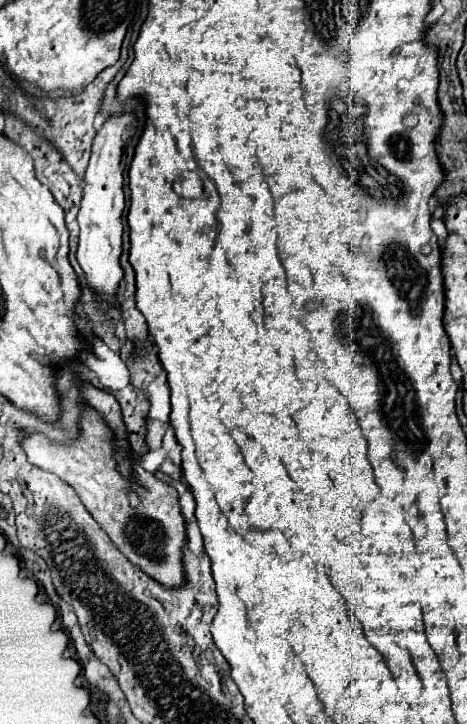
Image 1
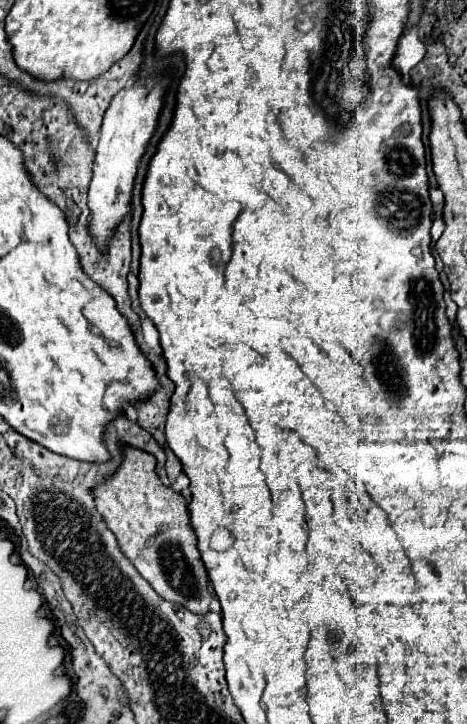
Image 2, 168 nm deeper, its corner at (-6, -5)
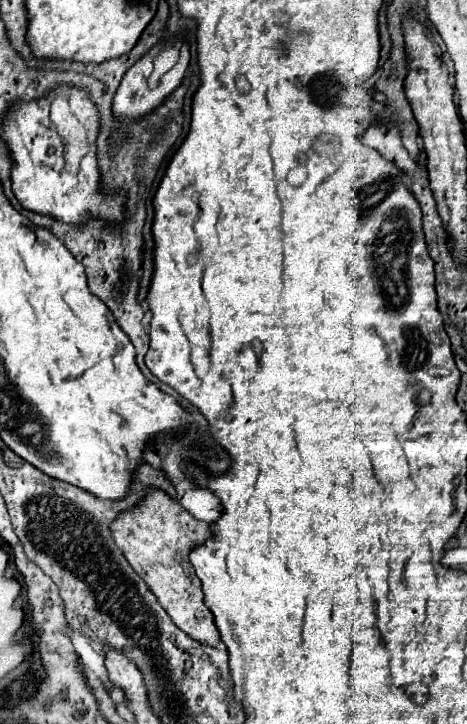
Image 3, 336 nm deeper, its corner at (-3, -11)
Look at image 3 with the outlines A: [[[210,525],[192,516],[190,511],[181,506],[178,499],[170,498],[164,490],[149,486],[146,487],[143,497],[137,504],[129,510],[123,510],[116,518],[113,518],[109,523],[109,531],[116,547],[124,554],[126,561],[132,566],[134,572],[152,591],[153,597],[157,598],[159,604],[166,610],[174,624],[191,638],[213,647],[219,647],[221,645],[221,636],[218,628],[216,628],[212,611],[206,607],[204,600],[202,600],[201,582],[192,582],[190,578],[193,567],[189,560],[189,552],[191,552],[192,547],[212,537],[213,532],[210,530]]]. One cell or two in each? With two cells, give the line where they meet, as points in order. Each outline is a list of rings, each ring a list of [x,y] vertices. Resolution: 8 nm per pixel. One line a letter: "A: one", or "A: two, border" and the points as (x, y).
A: one

